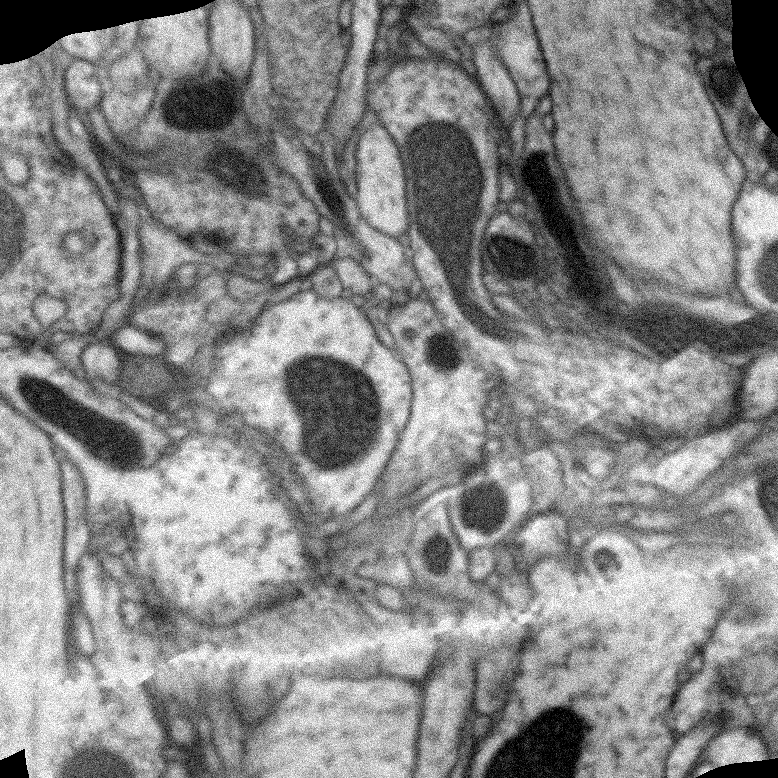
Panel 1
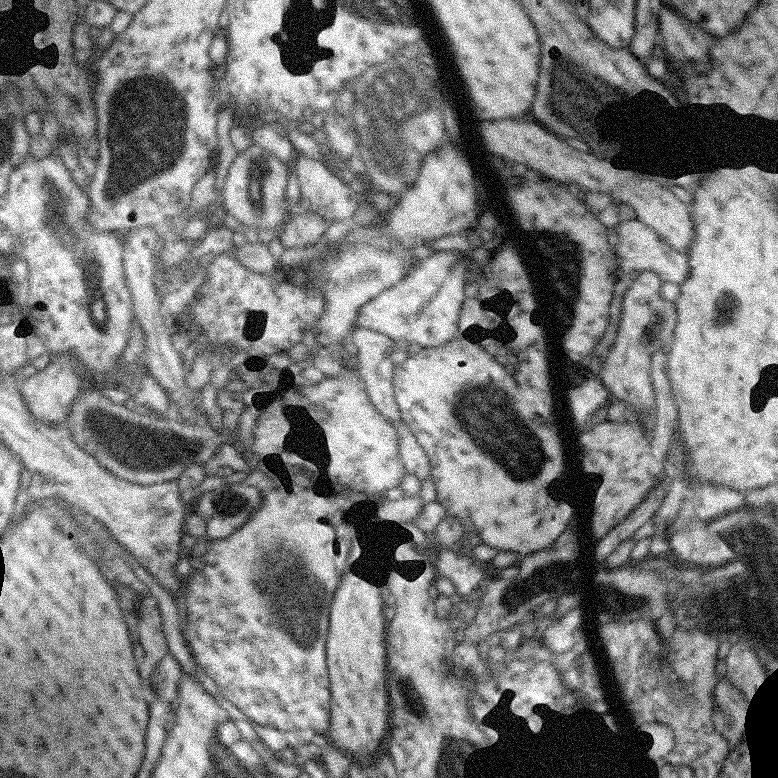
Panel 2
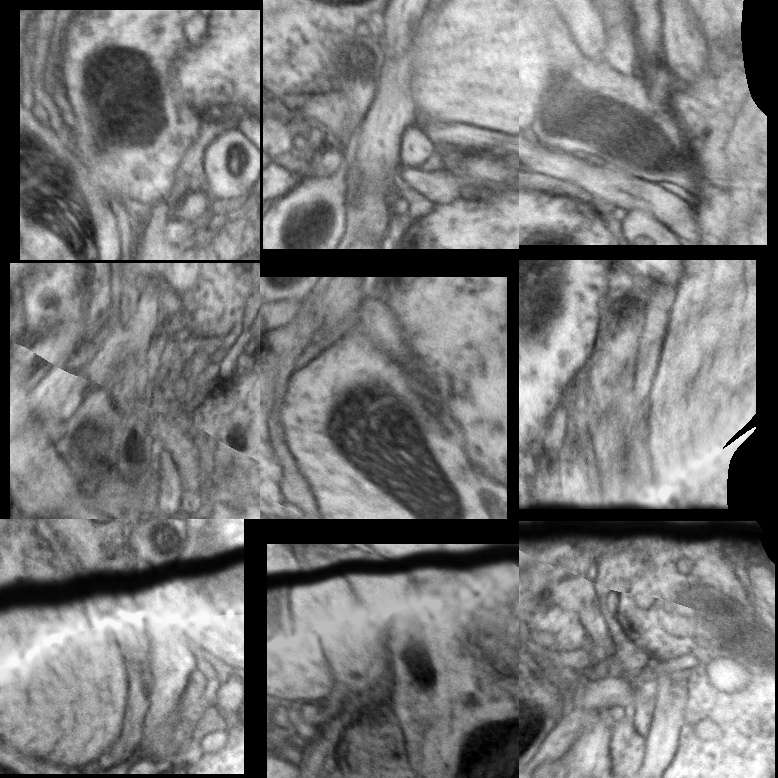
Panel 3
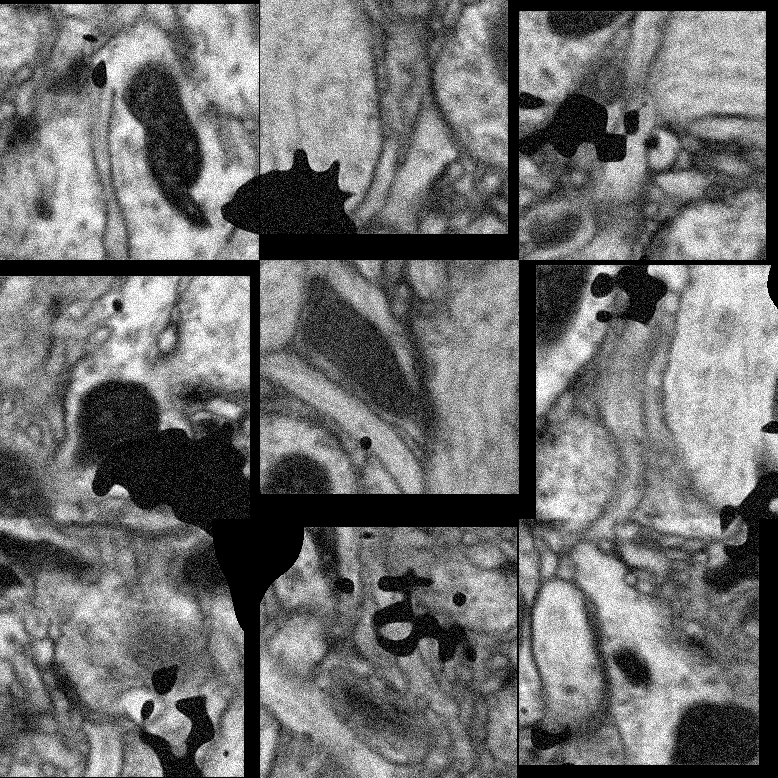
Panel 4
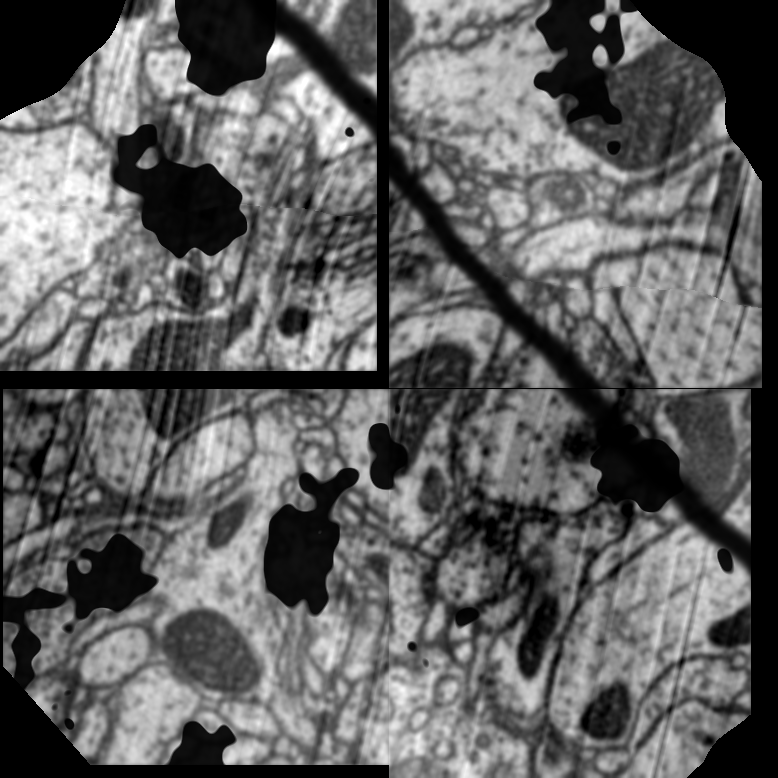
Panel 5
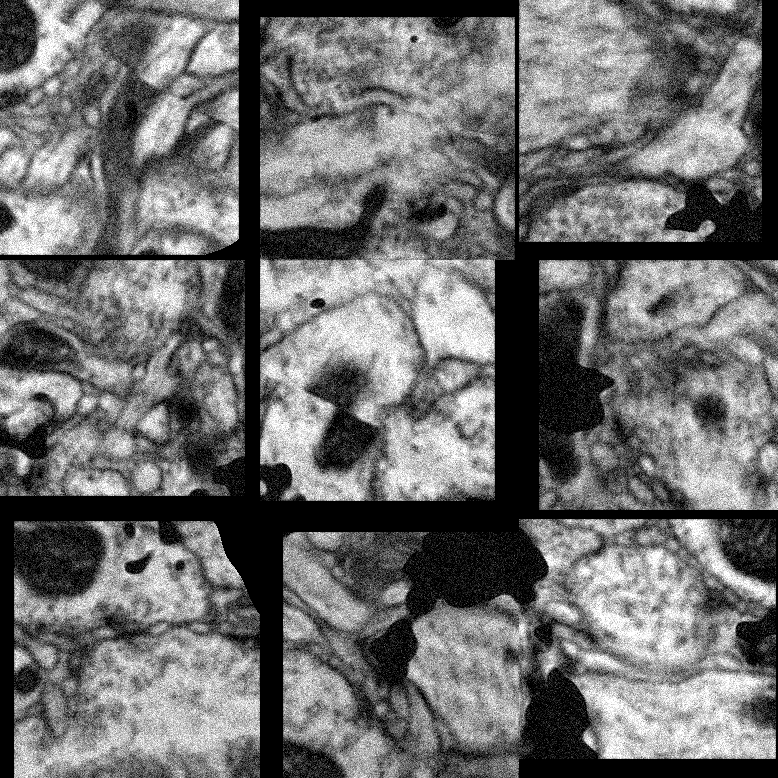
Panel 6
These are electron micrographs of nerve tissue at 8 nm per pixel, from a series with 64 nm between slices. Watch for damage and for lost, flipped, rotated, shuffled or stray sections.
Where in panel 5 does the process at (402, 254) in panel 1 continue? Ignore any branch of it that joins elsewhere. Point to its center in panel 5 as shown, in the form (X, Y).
(216, 633)

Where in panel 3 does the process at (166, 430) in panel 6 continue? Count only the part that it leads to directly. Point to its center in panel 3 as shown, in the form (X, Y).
(661, 741)

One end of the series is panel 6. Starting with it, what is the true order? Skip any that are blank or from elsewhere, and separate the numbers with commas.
6, 2, 4, 3, 5, 1

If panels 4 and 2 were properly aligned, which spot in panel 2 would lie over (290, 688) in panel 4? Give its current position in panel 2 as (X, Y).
(40, 426)

